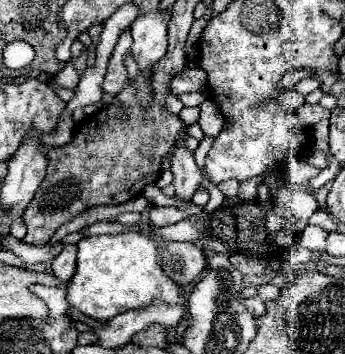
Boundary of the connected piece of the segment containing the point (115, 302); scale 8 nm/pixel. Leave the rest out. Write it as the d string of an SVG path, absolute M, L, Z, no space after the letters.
M120 232L90 236L78 242L78 268L70 280L66 300L82 314L96 320L144 308L152 298L162 298L168 304L178 302L178 284L166 276L160 262L156 240L142 232Z

